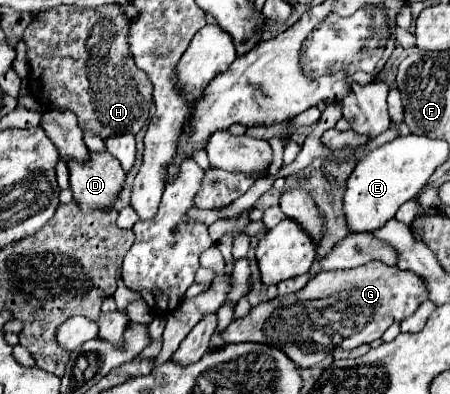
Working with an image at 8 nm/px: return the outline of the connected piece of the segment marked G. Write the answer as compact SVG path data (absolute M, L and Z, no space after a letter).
M371 261L357 269L313 275L301 291L285 297L275 297L273 301L253 307L247 317L233 319L233 323L223 331L223 339L227 343L253 341L279 347L299 369L305 369L321 363L335 349L355 349L363 343L381 339L381 335L391 323L403 321L407 315L413 315L415 309L425 299L427 299L427 287L419 275L413 275L411 271L401 271L399 267L389 267L381 261Z

